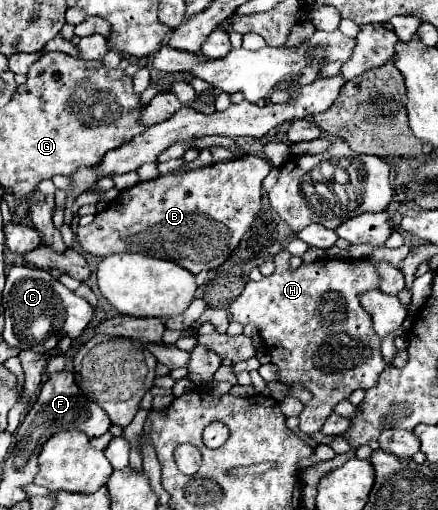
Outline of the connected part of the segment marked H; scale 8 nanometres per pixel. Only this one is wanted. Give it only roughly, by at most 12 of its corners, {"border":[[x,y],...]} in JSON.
{"border":[[375,258],[275,272],[227,308],[253,324],[283,384],[335,404],[377,384],[385,362],[359,296]]}

